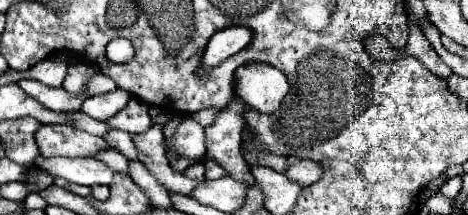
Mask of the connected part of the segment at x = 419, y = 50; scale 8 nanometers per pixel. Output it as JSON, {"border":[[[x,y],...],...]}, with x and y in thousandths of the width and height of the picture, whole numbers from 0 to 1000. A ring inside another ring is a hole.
{"border":[[[872,102],[872,121],[876,121],[876,177],[872,177],[872,205],[859,251],[893,270],[927,353],[957,363],[966,344],[966,326],[936,270],[936,251],[927,242],[927,223],[910,186],[910,167],[897,149],[897,130],[889,130],[880,102]]]}

